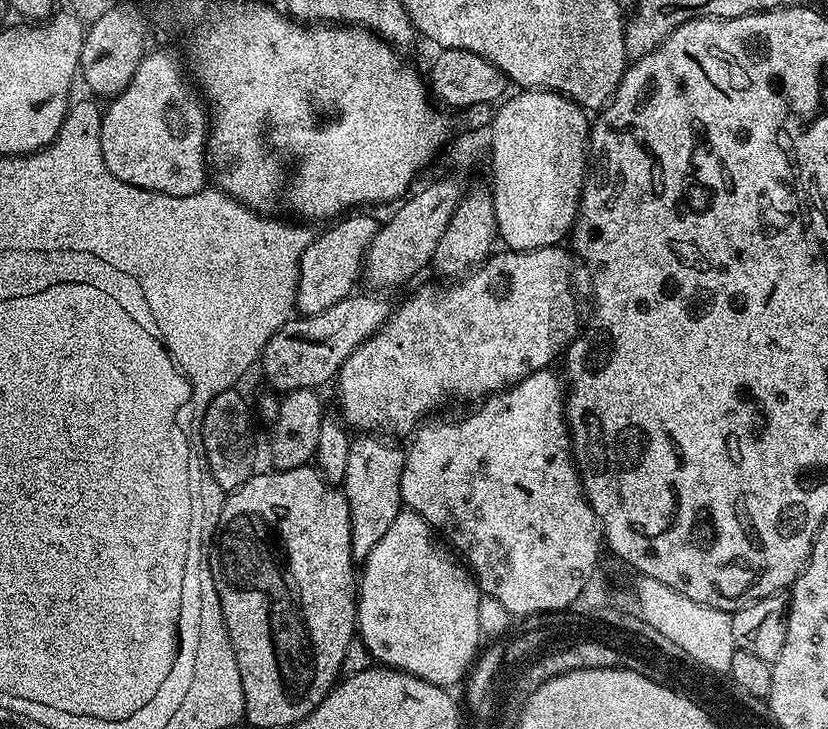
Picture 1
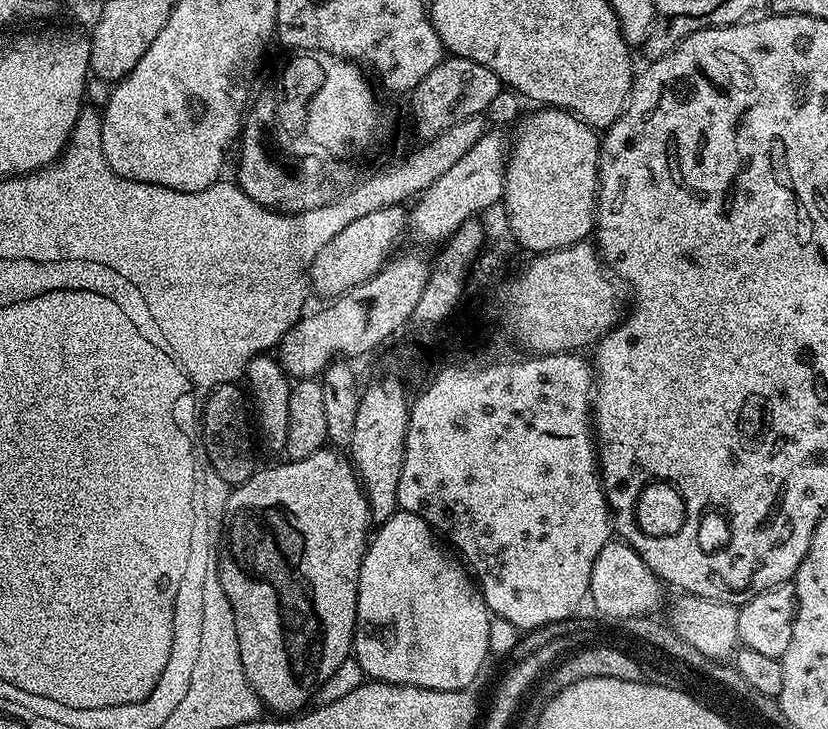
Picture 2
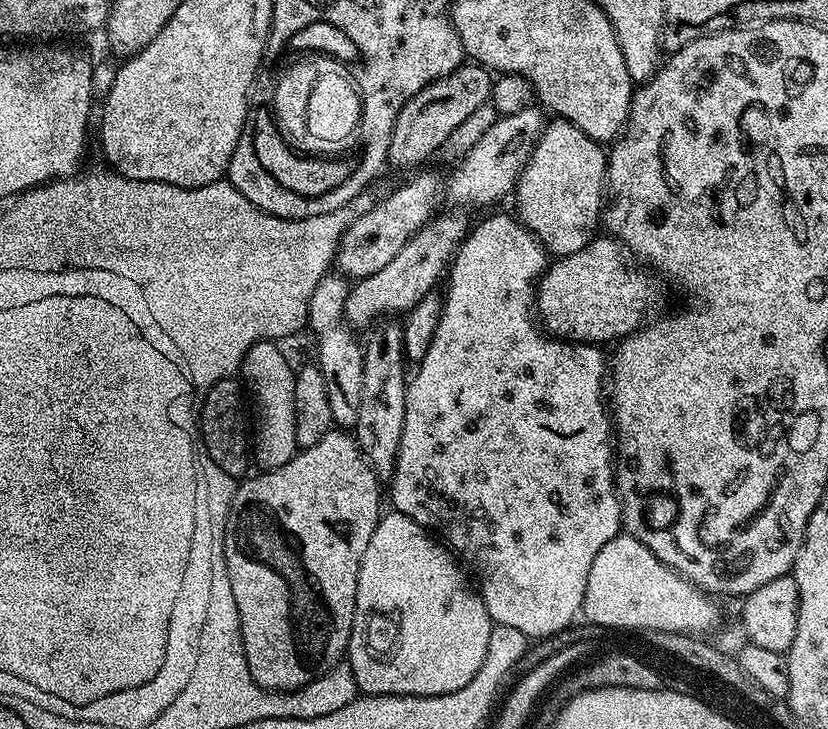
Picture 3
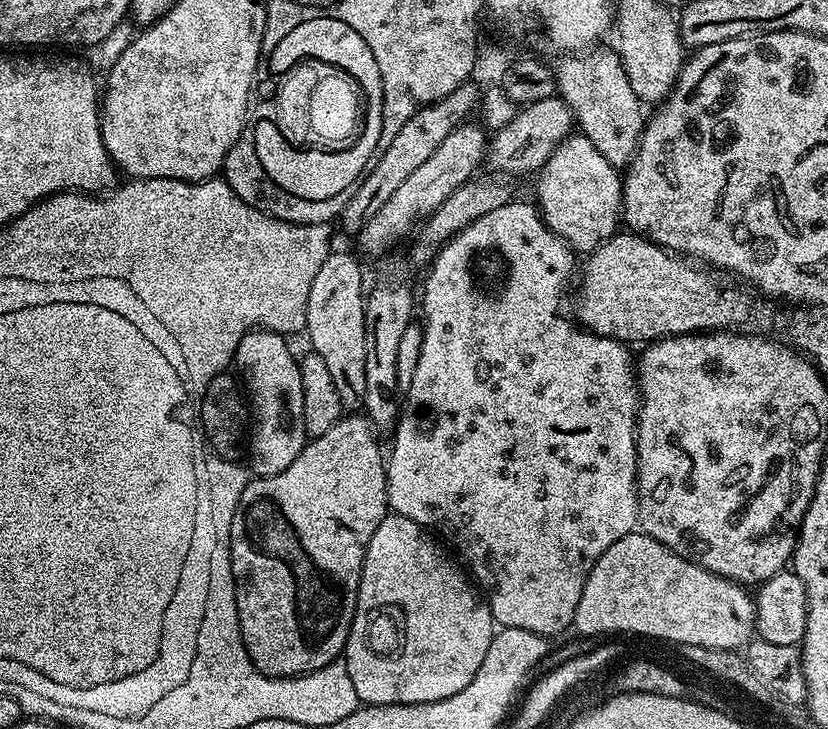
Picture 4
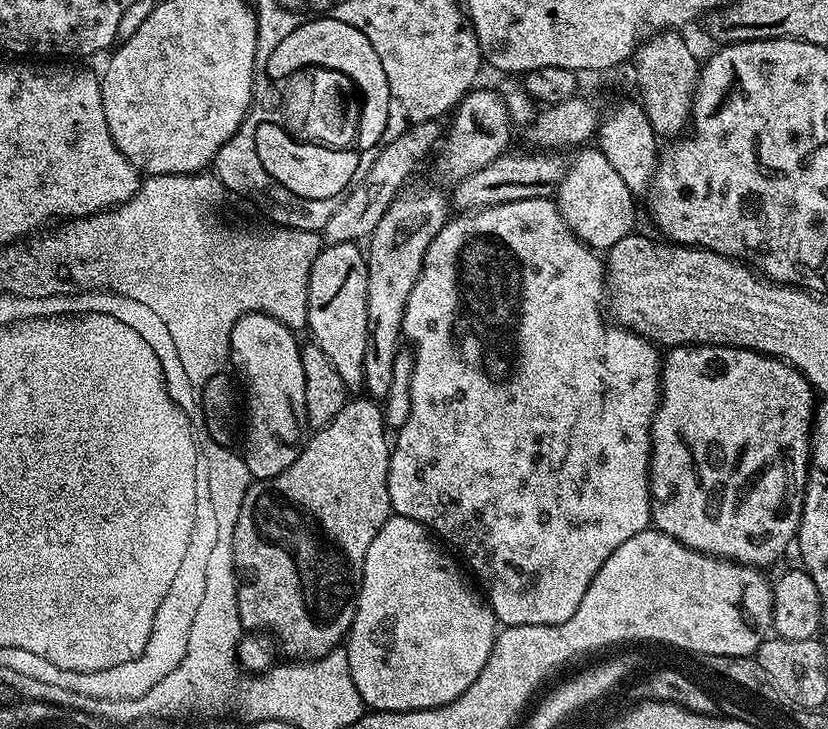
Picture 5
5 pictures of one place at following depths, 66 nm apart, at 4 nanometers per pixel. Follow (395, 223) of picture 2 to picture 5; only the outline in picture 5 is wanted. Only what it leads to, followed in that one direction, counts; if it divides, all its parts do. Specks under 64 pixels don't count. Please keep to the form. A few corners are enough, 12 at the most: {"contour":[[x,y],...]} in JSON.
{"contour":[[473,87],[435,160],[455,182],[509,151],[499,91]]}

